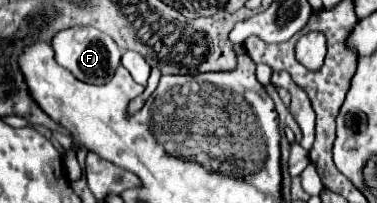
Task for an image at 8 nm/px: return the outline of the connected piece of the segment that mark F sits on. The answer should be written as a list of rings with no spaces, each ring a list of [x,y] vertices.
[[[71,27],[67,31],[61,31],[53,39],[53,49],[55,49],[55,59],[61,67],[71,71],[79,81],[91,85],[107,83],[115,75],[117,67],[121,65],[121,55],[123,55],[109,35],[93,27]]]

